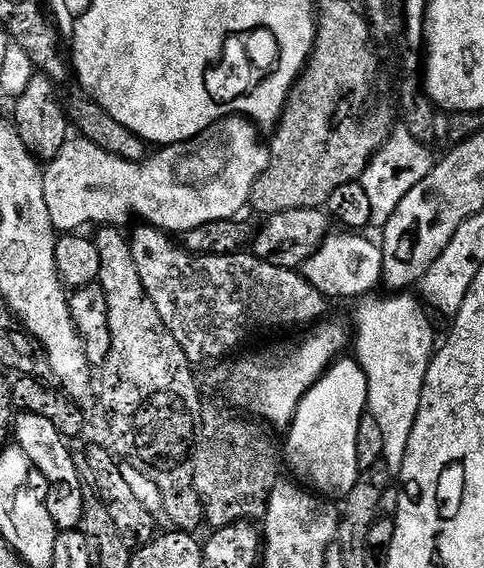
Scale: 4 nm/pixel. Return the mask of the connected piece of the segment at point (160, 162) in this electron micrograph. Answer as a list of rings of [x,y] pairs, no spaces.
[[[232,121],[228,127],[216,127],[211,133],[205,133],[204,137],[182,149],[169,149],[168,153],[156,157],[144,169],[125,165],[124,158],[107,153],[88,140],[77,140],[67,141],[62,151],[58,151],[58,155],[47,162],[44,169],[46,207],[50,210],[52,225],[64,235],[83,230],[87,221],[93,221],[96,227],[124,227],[131,217],[141,217],[144,225],[163,229],[169,235],[183,235],[206,223],[239,218],[240,212],[248,205],[254,183],[258,183],[268,166],[268,145],[260,148],[255,132],[243,121]]]

